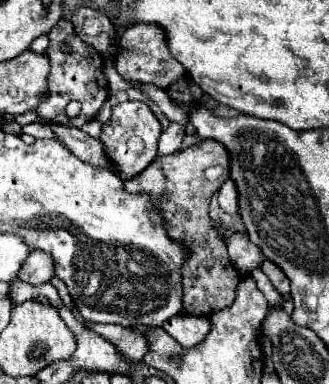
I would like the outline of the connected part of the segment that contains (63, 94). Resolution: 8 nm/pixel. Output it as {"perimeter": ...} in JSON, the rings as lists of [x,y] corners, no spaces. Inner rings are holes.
{"perimeter":[[[62,19],[60,25],[56,25],[56,29],[52,29],[52,33],[48,33],[50,37],[50,47],[46,51],[48,59],[50,59],[50,75],[48,75],[48,97],[44,97],[44,101],[38,105],[36,113],[40,117],[40,121],[52,125],[68,125],[68,127],[82,127],[86,121],[96,119],[98,111],[102,109],[104,101],[108,99],[108,85],[106,85],[106,77],[102,73],[102,57],[84,41],[80,41],[80,37],[74,33],[74,27],[70,21]],[[62,45],[68,45],[70,51],[62,51]],[[68,101],[80,101],[82,103],[82,111],[76,119],[68,119],[64,107],[68,105]]]}

